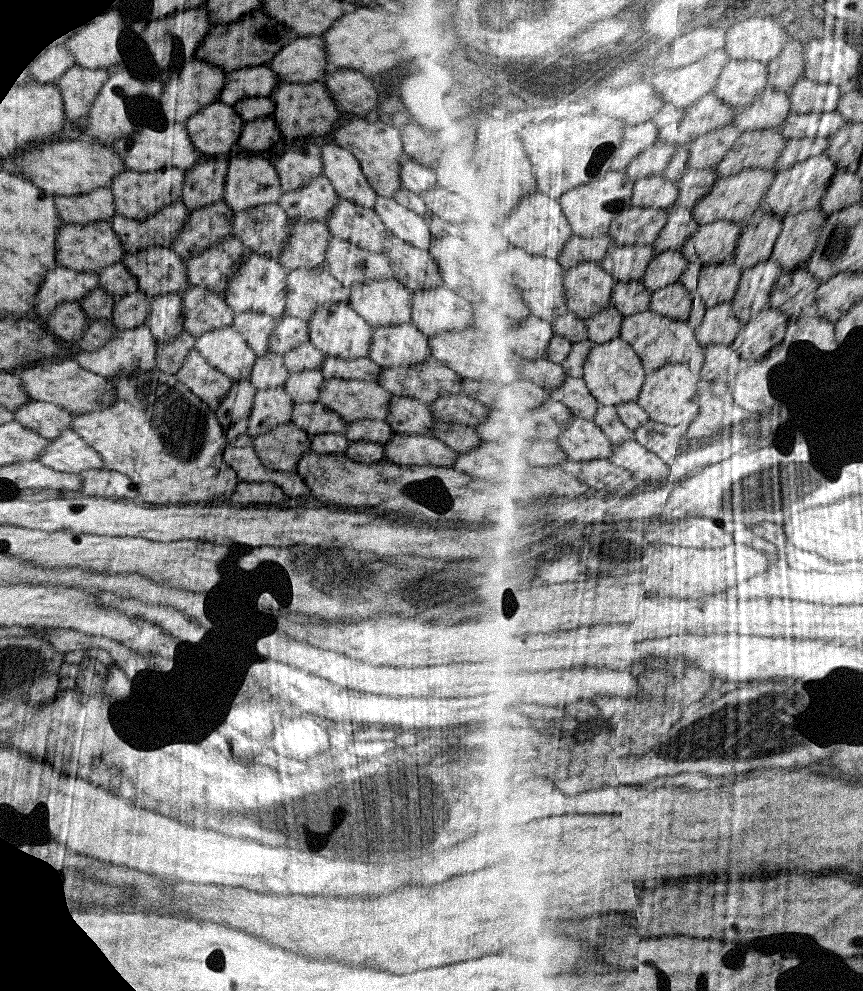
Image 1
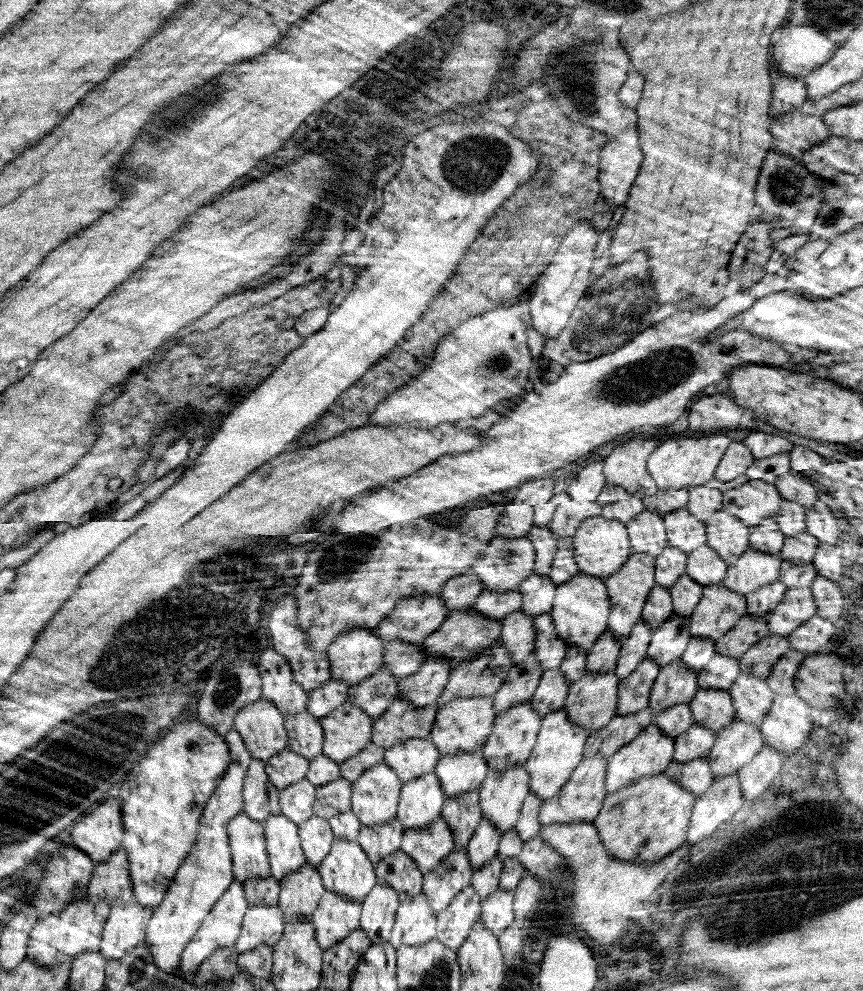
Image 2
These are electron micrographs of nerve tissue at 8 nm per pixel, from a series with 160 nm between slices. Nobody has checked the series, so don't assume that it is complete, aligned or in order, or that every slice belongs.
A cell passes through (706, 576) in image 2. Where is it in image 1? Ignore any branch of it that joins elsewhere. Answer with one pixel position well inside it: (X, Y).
(755, 241)

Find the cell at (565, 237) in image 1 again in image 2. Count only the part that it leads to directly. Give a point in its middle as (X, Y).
(578, 800)

